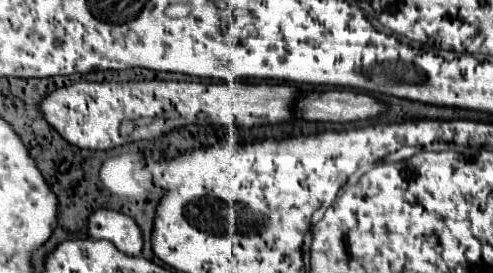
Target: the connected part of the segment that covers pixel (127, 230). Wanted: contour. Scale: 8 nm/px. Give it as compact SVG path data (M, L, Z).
M99 210L91 214L87 232L95 240L113 242L127 256L143 254L143 232L137 222L115 210Z

